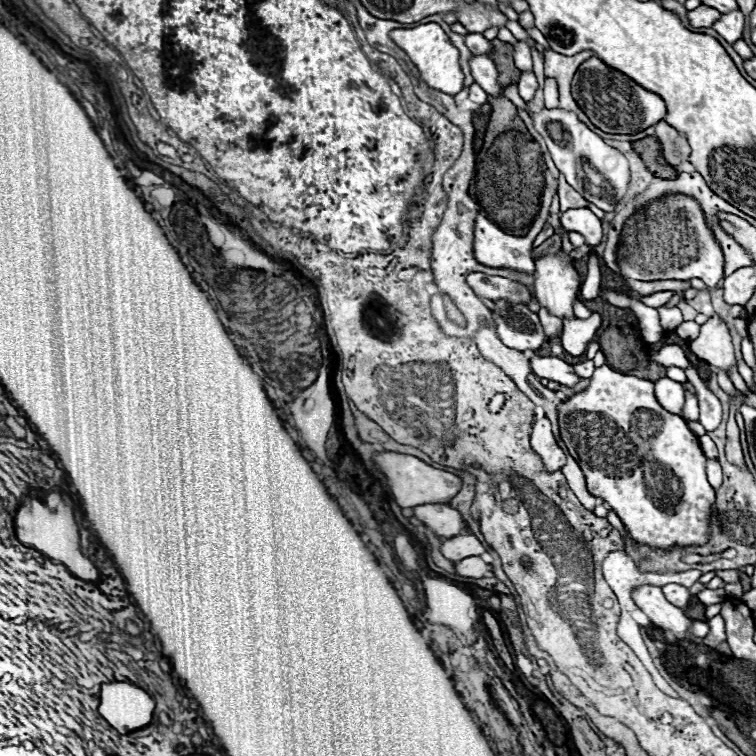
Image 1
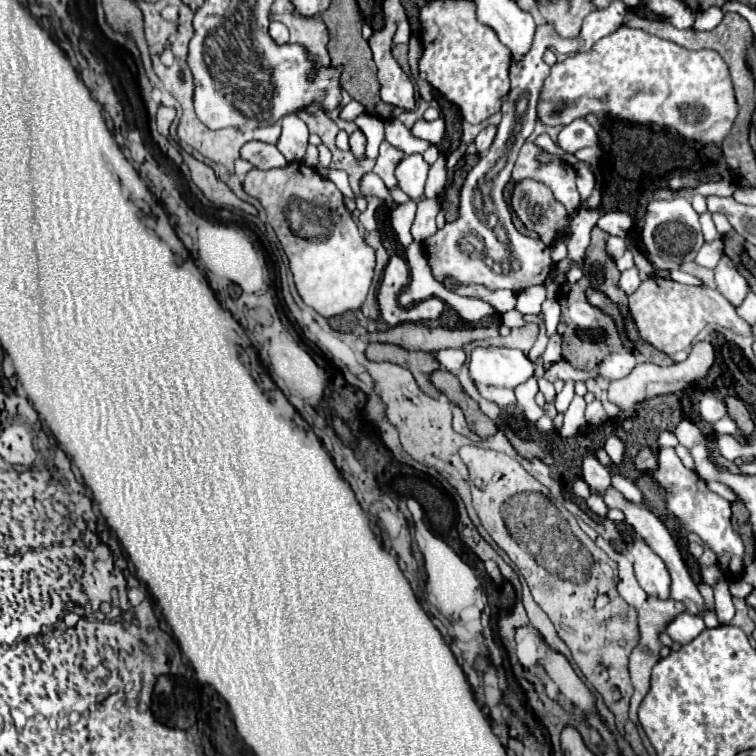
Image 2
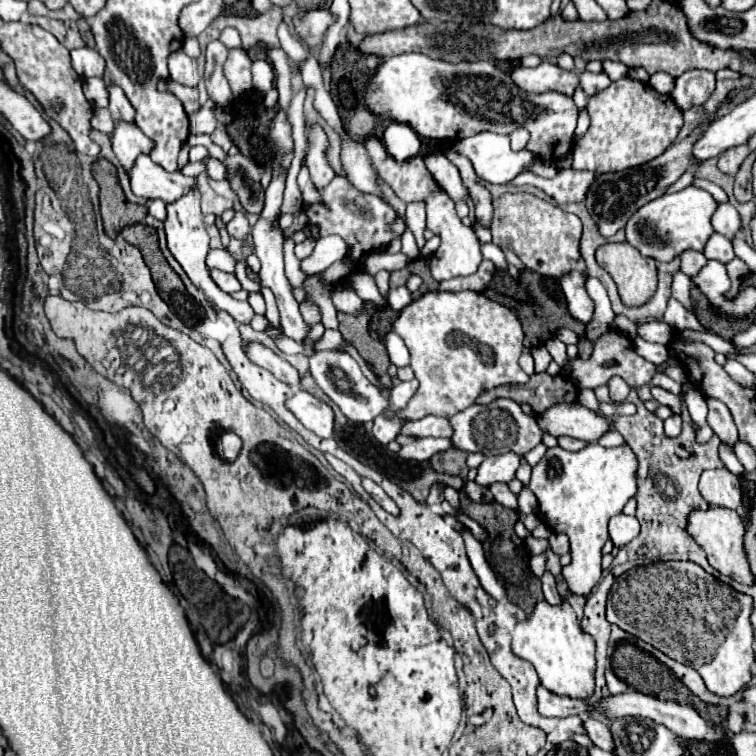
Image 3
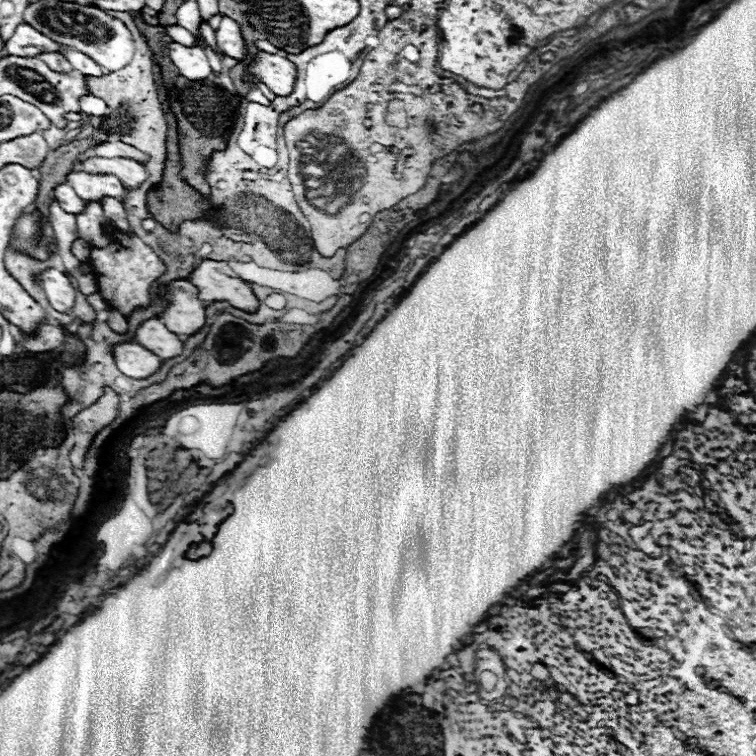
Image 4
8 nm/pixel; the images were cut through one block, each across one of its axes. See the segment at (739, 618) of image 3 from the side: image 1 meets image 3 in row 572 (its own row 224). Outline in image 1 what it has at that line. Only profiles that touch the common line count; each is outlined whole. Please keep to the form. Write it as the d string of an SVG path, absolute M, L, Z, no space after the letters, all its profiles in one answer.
M666 194L636 210L622 226L618 246L618 274L634 280L694 280L700 278L708 288L724 278L724 254L696 198L686 194Z

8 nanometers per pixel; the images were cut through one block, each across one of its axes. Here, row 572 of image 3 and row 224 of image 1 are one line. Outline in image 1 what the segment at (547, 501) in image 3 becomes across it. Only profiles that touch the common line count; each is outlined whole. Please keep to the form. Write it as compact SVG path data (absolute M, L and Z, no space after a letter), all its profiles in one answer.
M570 208L570 210L562 212L560 222L562 222L564 230L582 234L584 242L588 246L596 246L602 240L602 222L588 208Z

